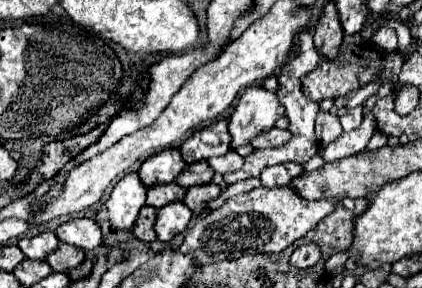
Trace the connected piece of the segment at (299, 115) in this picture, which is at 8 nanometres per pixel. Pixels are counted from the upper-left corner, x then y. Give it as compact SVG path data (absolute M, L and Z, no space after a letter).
M312 30L308 32L302 32L300 38L298 38L298 50L296 50L296 56L280 70L278 74L278 82L280 82L280 88L278 88L278 100L282 102L282 106L286 108L286 117L290 120L290 132L292 132L292 142L286 142L282 148L270 148L270 150L254 150L252 156L246 156L246 164L242 166L242 170L234 172L234 174L226 174L224 176L224 182L226 184L234 184L234 182L240 182L240 180L246 180L246 178L254 178L254 176L260 176L260 172L264 168L270 168L274 164L284 164L284 162L308 162L316 152L318 152L318 140L316 140L316 132L314 132L314 126L316 126L316 114L320 110L320 106L312 100L308 100L302 92L302 78L308 76L308 72L314 72L316 66L320 62L320 54L316 52L314 48L314 42L312 42Z

